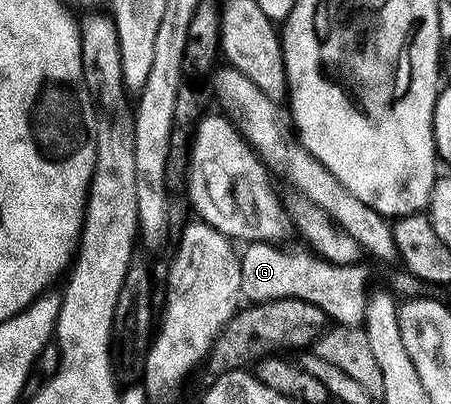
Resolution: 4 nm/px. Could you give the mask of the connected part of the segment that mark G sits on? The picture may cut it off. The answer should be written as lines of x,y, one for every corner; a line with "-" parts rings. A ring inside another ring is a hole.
250,242
240,254
240,293
249,303
266,302
269,298
297,298
314,303
328,315
333,323
341,326
360,326
368,307
368,272
363,263
334,266
330,262
308,253
305,249
283,250
285,247
271,242

